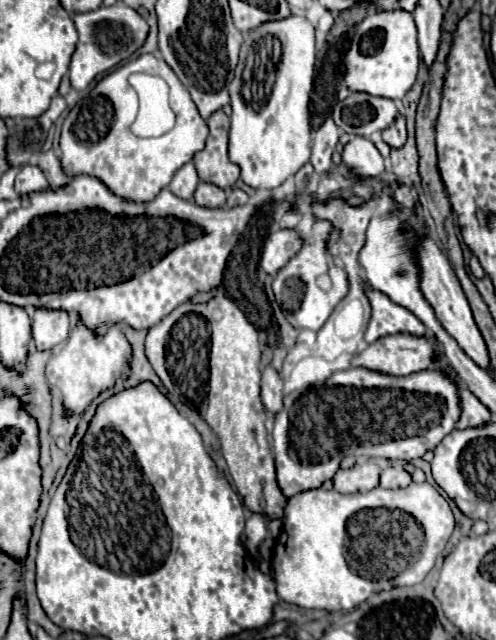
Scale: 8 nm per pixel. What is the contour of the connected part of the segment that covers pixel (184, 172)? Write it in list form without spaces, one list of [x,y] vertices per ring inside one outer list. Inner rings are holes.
[[[186,163],[184,167],[180,167],[176,171],[176,175],[172,177],[172,181],[170,181],[168,187],[170,187],[170,191],[174,195],[190,201],[192,195],[194,195],[194,191],[196,191],[196,187],[198,187],[198,183],[200,183],[200,177],[198,177],[198,173],[194,169],[194,163]]]

